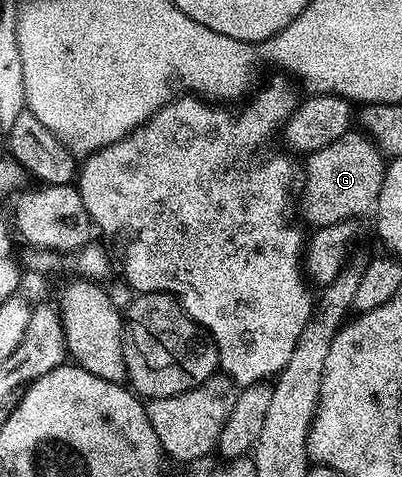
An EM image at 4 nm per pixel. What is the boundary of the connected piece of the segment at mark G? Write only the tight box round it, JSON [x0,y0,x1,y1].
[297,128,385,228]

